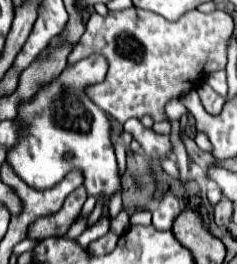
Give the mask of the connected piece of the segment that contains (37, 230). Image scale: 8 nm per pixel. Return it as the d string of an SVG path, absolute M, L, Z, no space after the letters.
M85 187L75 189L63 203L63 207L47 217L39 217L35 223L29 225L27 237L33 241L43 241L47 237L61 237L69 231L69 227L77 221L77 217L81 215L83 203L87 199L87 191Z

